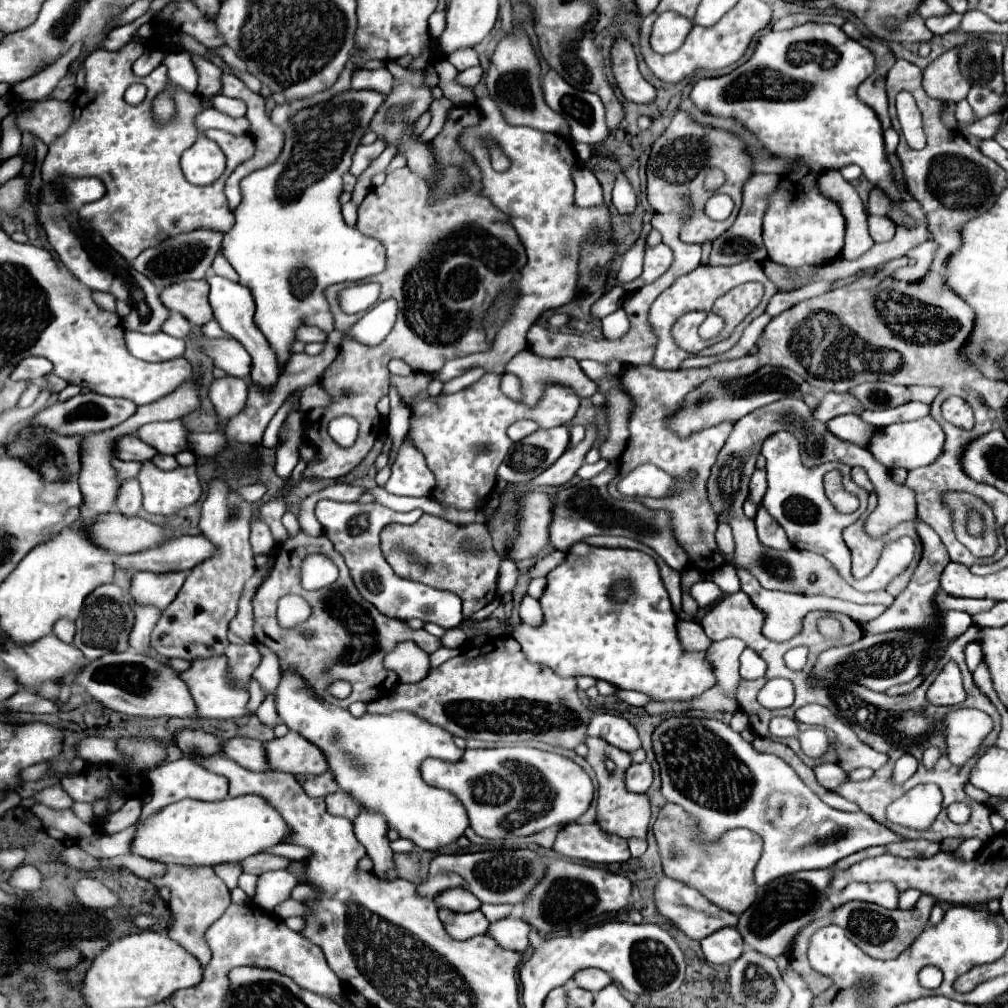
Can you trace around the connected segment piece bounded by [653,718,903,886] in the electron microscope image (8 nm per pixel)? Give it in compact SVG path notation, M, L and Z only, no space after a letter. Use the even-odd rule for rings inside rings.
M669 718L665 722L661 722L655 732L653 732L653 748L655 748L655 756L657 756L657 762L659 762L659 768L661 768L661 792L663 796L667 798L667 802L673 802L673 804L679 804L685 808L685 812L697 822L699 826L699 834L695 836L695 840L703 846L707 844L715 844L721 840L721 836L727 832L727 830L733 830L733 828L747 828L758 834L761 834L765 846L763 846L763 854L761 854L761 860L757 862L757 878L755 882L759 886L783 876L783 874L791 874L791 872L799 872L799 870L819 870L819 868L831 868L837 860L853 854L853 852L859 852L863 848L869 848L869 846L879 846L879 844L889 844L889 842L899 842L903 838L899 838L897 834L893 834L891 830L887 830L885 826L879 826L871 816L867 816L865 812L839 812L827 804L823 804L801 780L799 776L795 774L795 770L783 762L779 756L773 756L773 754L763 754L763 752L757 752L747 740L741 738L739 732L735 732L729 724L725 722L719 722L719 720L707 720L707 718Z

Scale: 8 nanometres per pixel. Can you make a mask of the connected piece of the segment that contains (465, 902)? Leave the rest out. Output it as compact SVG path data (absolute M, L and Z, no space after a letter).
M451 888L451 890L443 890L441 894L437 894L433 898L437 908L447 908L453 912L473 912L481 906L481 902L467 890L463 888Z

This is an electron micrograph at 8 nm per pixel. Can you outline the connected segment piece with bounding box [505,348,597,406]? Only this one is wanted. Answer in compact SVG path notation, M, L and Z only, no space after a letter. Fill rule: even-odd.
M529 348L521 350L519 354L515 354L507 366L505 366L505 372L509 374L515 374L519 380L521 380L521 392L523 392L523 402L527 404L535 404L541 390L543 390L543 384L547 382L559 382L559 384L565 384L565 386L571 386L581 398L587 398L587 396L593 396L597 392L597 382L589 380L583 370L579 368L577 360L573 358L543 358L543 356L537 356L535 352L531 352Z

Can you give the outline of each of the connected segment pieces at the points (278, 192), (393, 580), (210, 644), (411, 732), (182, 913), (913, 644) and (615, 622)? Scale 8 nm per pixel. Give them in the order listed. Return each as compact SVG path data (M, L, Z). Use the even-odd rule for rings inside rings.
M345 90L331 100L303 108L289 116L285 132L285 144L281 156L267 168L255 170L241 180L243 200L235 210L235 224L223 238L223 254L239 274L239 284L247 286L255 298L255 326L265 334L277 360L283 364L291 354L295 330L303 324L317 326L323 332L333 330L333 318L323 290L329 284L363 280L379 274L385 266L383 246L359 234L357 228L349 228L341 216L339 196L343 192L343 174L351 166L351 158L361 144L361 138L369 130L369 122L385 102L385 94L377 90Z
M319 500L315 506L315 516L321 522L325 536L333 542L335 550L339 550L341 556L345 558L351 578L359 594L363 594L367 602L377 606L377 610L389 618L397 618L397 620L419 618L423 622L439 624L445 630L457 628L461 624L461 598L453 592L441 592L425 584L399 578L377 548L379 532L387 524L391 522L415 524L421 514L423 514L421 510L411 510L403 514L403 512L393 512L381 504L347 504L347 502L333 502L333 500Z
M213 480L209 494L201 506L199 530L207 538L217 554L209 556L201 564L189 570L189 576L179 590L175 602L163 610L153 634L151 646L165 658L183 658L193 662L197 658L223 656L229 646L227 626L237 614L237 600L245 582L255 574L255 562L249 546L249 518L255 512L253 504L243 502L221 480Z
M281 674L275 706L289 730L301 734L323 752L339 790L353 796L361 808L381 814L389 828L397 830L401 838L411 840L417 848L443 848L455 842L469 826L463 804L449 790L429 786L419 772L425 758L457 762L463 756L463 750L453 744L453 736L447 730L425 722L409 710L395 710L391 714L365 712L355 718L349 710L319 702L303 686L303 678L295 678L295 674Z
M167 866L163 876L149 878L149 882L157 888L165 886L171 890L171 922L169 922L169 938L175 940L179 946L183 946L189 954L193 954L201 966L205 968L209 964L211 952L207 950L207 944L203 944L203 934L211 922L215 922L223 910L231 904L229 900L229 888L225 882L215 874L215 868L211 866L201 866L201 868L191 868L191 866Z
M935 604L935 618L937 618L937 632L929 634L925 630L893 630L887 634L865 634L859 642L851 646L835 646L825 650L817 664L815 664L815 676L819 684L835 682L839 678L859 682L875 692L885 692L887 688L913 680L927 660L927 654L931 650L945 648L953 638L961 636L971 626L971 616L957 610L941 610Z
M583 542L573 544L567 550L565 560L547 574L547 588L541 596L543 624L531 628L517 624L513 638L521 644L529 662L549 666L559 676L591 676L605 680L621 690L643 692L651 702L665 700L691 700L715 686L715 672L705 652L687 652L677 640L677 614L671 608L669 594L661 582L657 562L639 550L627 548L597 548ZM615 582L629 582L629 596L623 602L615 602L611 586Z

